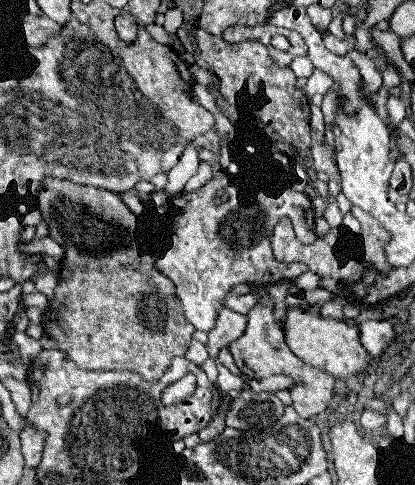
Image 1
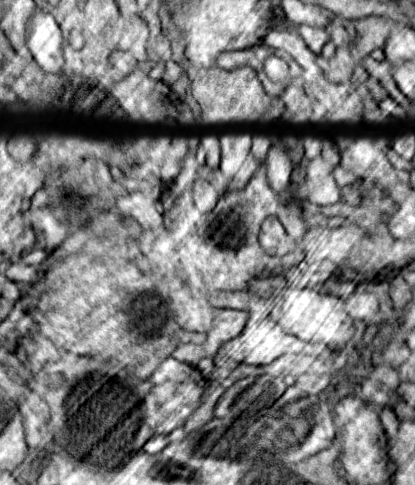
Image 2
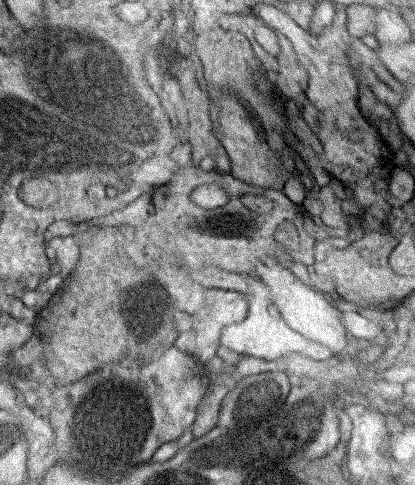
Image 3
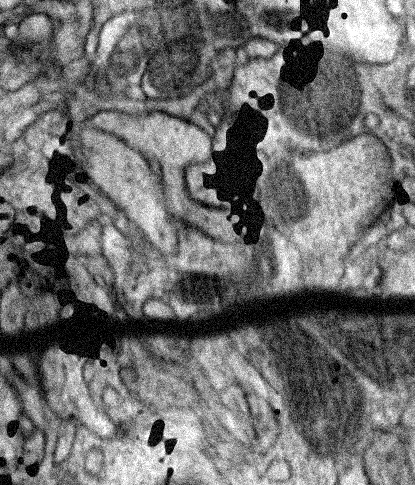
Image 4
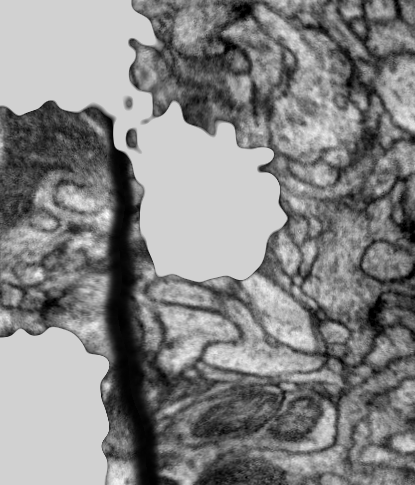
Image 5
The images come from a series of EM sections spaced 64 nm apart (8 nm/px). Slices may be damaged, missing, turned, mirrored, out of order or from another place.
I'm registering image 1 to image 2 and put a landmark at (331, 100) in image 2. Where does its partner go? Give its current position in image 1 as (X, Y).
(338, 71)

